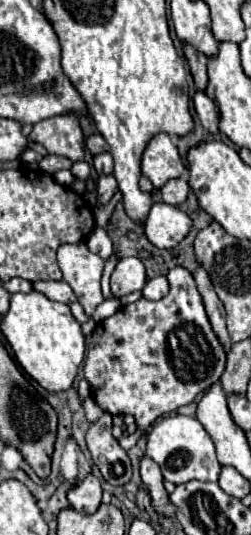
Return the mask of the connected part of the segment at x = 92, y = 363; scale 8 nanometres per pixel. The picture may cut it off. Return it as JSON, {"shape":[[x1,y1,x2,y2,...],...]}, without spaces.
{"shape":[[175,267,169,271,169,293,159,301,142,297,101,321,87,347,85,377,103,411,133,415,143,433,165,413,191,403,225,371,227,355,213,333,193,275]]}

